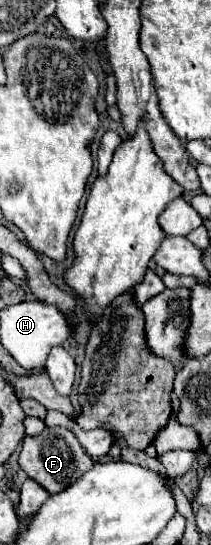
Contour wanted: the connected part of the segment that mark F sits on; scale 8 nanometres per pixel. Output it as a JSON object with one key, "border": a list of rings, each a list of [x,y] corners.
{"border":[[[47,427],[39,437],[25,437],[23,439],[19,465],[43,489],[47,489],[49,493],[59,493],[59,491],[67,489],[67,485],[71,485],[79,477],[83,477],[83,473],[87,473],[87,469],[93,467],[93,461],[69,429],[63,429],[63,427],[49,429]]]}

